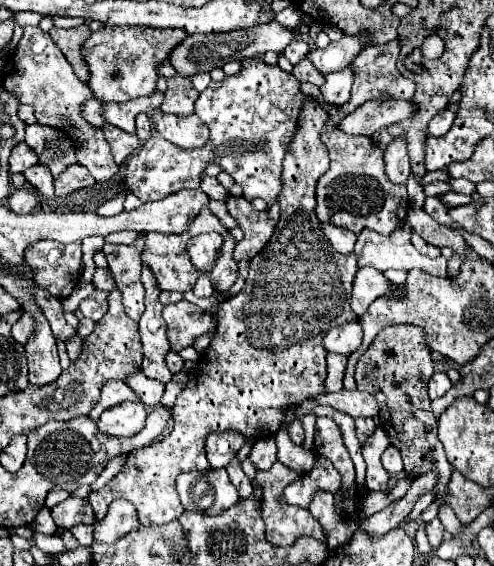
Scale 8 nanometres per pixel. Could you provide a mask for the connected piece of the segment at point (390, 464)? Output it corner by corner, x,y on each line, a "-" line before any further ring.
388,445
388,449
384,451
382,455
382,465
388,473
402,473
404,471
404,465
402,465
402,457
400,457
400,451
392,445

